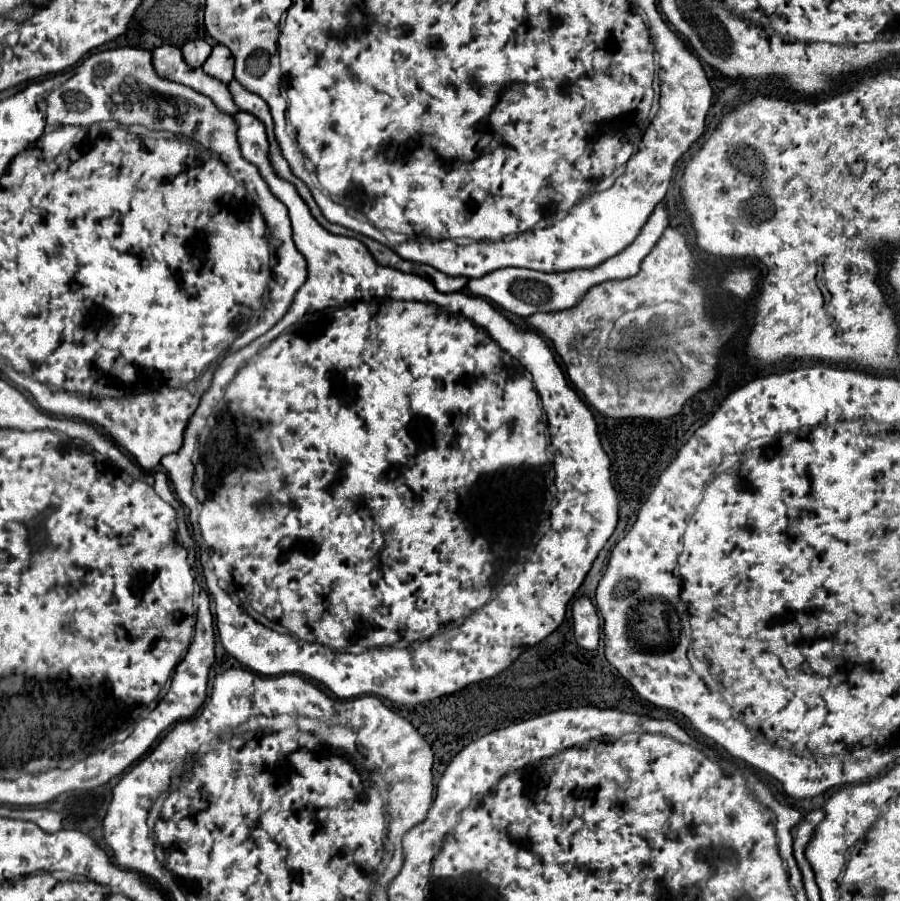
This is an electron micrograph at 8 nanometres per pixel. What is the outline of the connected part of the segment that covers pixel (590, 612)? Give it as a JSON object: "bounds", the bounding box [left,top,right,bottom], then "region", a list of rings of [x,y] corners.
{"bounds":[573,595,599,649],"region":[[[583,595],[573,603],[573,621],[575,641],[583,649],[595,649],[599,643],[599,617],[589,597]]]}

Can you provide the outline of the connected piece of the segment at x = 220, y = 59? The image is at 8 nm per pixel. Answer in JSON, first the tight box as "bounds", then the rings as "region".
{"bounds":[203,45,233,83],"region":[[[215,45],[209,59],[203,65],[203,71],[211,77],[217,77],[223,83],[229,83],[233,79],[233,55],[229,49],[225,49],[225,45]]]}

